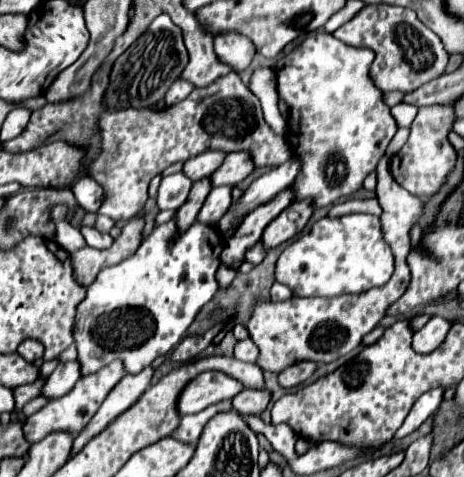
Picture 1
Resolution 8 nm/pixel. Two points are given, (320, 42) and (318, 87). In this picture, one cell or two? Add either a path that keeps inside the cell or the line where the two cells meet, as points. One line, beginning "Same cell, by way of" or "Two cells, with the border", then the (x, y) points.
Same cell, by way of (322, 66)

